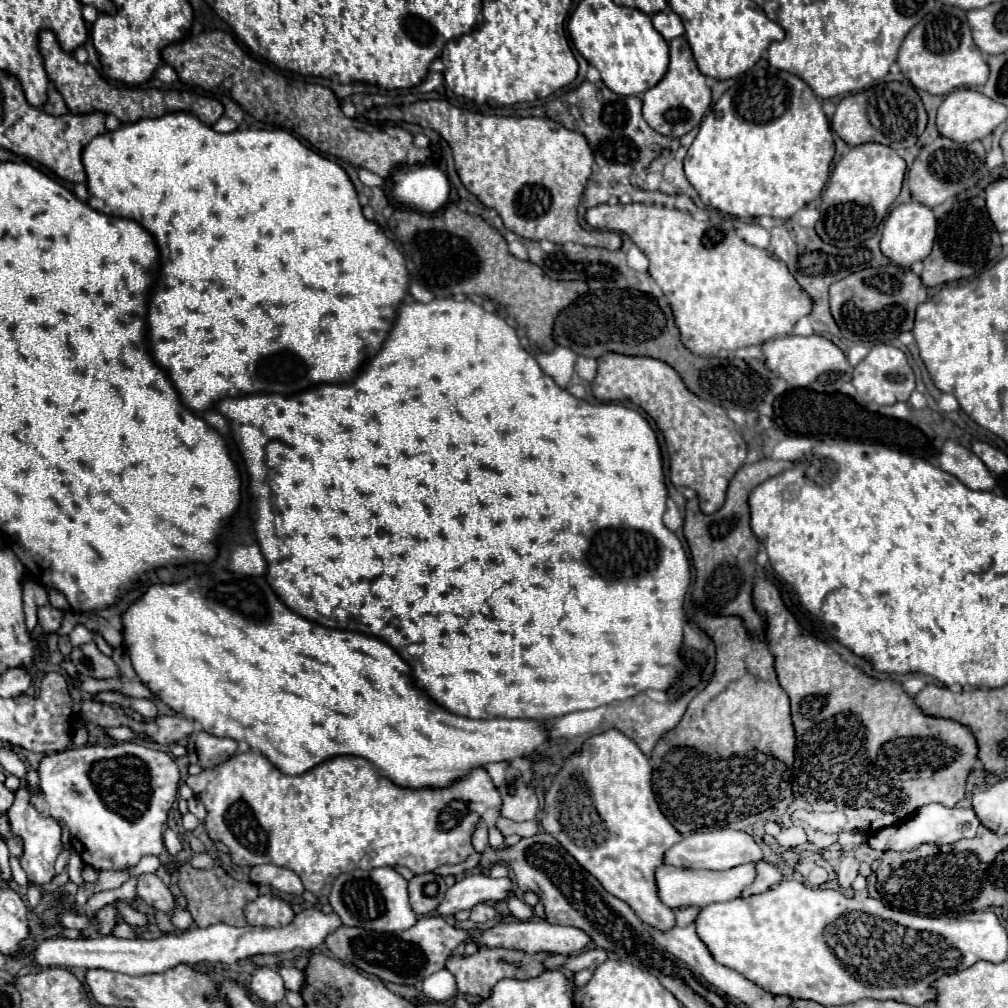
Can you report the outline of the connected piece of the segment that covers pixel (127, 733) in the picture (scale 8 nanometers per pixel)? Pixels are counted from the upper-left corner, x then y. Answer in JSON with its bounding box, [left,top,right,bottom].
[105,727,143,741]

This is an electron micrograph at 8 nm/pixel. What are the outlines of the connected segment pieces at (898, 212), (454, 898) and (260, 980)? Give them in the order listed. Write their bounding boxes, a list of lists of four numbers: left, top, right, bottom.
[[881,201,937,267],[437,873,511,915],[249,967,285,1005]]

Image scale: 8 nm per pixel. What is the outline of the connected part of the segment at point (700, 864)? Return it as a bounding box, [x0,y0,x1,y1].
[663,829,763,869]

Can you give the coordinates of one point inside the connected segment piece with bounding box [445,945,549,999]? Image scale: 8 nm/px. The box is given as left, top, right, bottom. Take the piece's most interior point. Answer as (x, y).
(477, 974)

